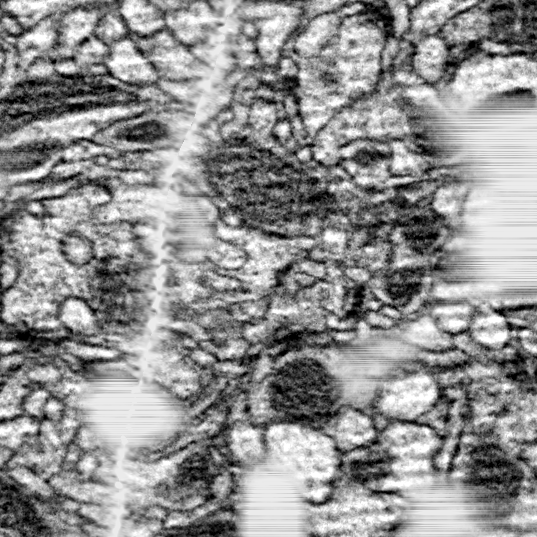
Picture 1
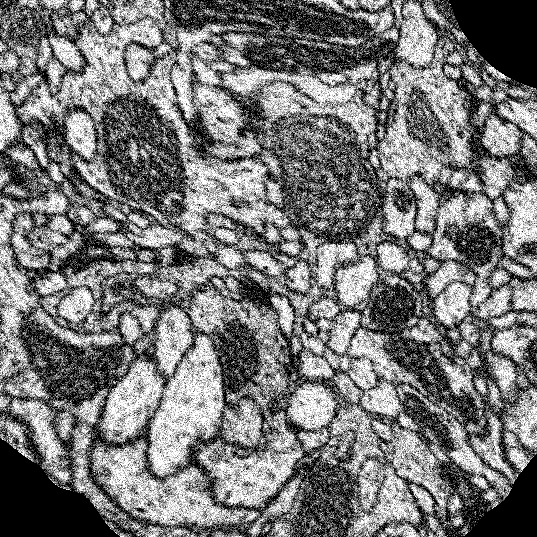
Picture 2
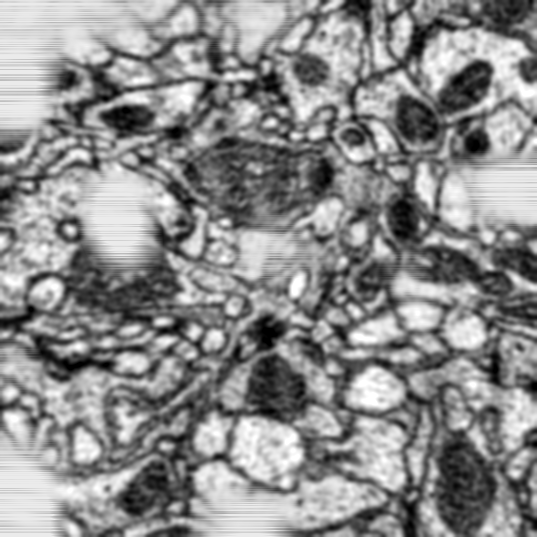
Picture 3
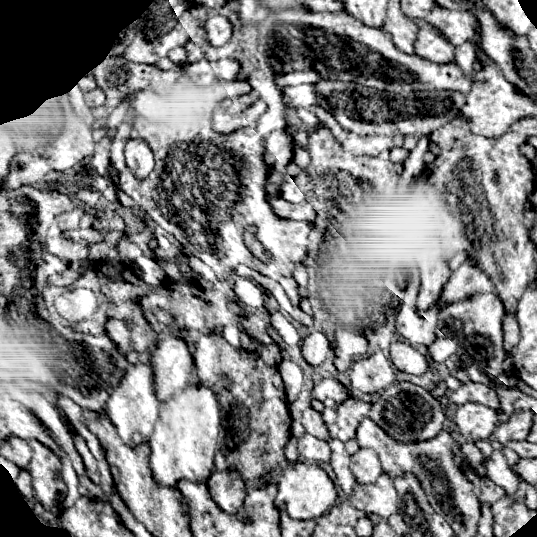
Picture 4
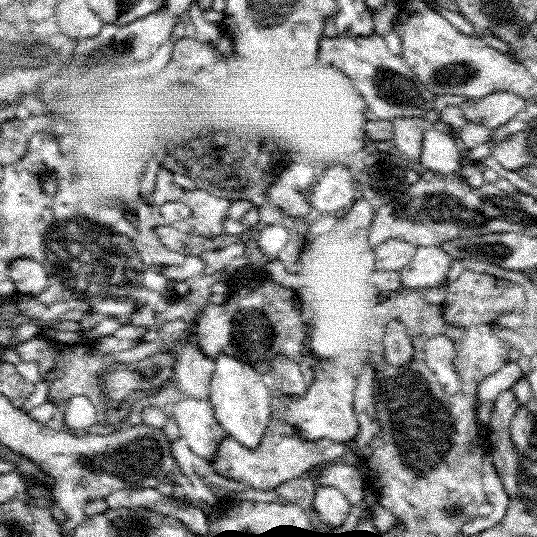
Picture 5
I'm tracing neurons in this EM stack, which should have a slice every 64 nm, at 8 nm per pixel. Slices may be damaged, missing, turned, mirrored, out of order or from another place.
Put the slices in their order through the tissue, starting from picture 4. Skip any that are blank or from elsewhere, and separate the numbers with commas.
4, 2, 5, 3, 1

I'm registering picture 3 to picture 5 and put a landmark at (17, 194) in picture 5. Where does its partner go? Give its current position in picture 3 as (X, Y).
(51, 205)

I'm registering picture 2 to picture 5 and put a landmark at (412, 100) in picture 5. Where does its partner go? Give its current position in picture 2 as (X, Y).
(474, 254)

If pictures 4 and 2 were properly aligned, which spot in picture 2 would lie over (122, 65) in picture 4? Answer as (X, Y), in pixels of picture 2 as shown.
(30, 18)

